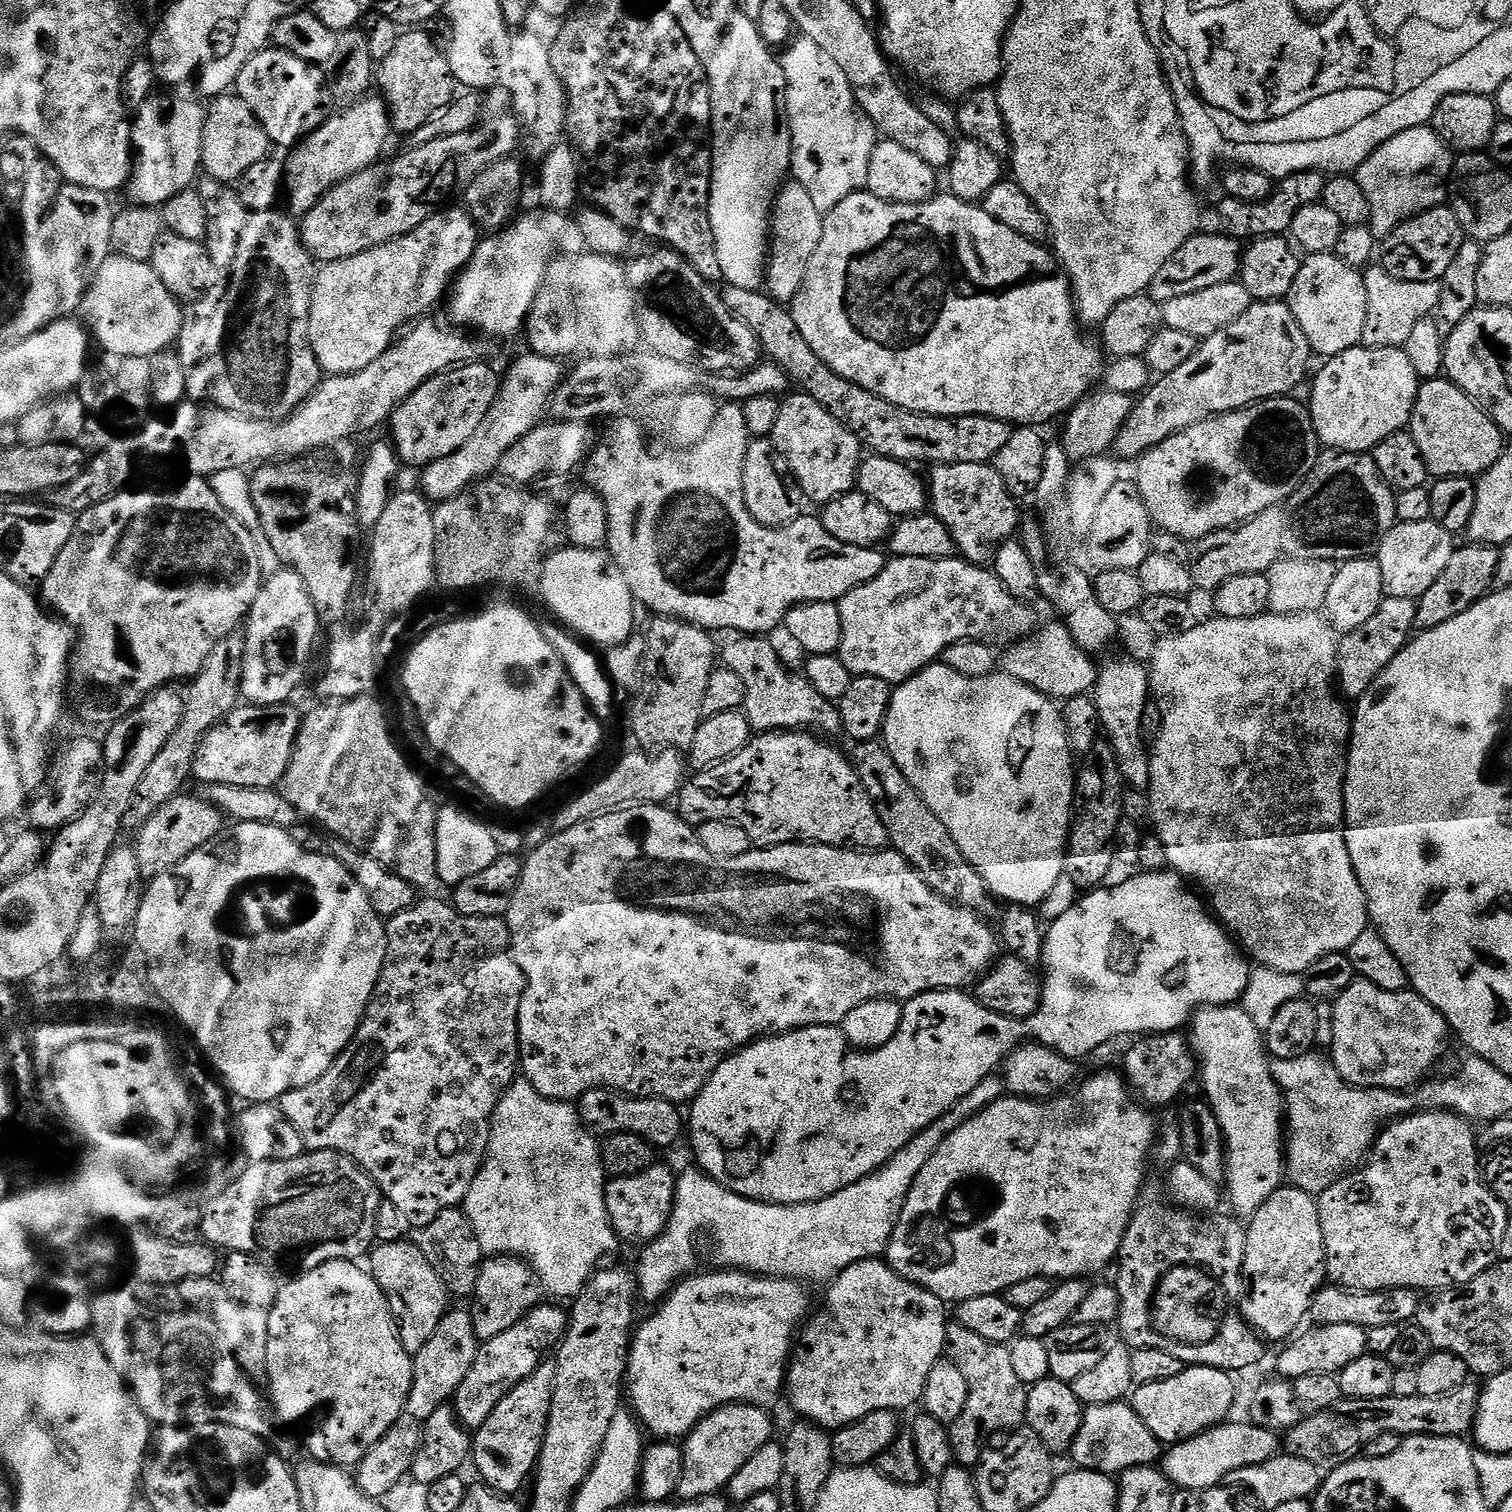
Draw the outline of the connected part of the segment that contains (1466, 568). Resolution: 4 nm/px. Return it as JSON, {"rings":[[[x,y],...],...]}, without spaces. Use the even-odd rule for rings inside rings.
{"rings":[[[1475,542],[1465,545],[1465,548],[1464,545],[1457,547],[1446,570],[1442,570],[1442,575],[1438,577],[1438,582],[1434,582],[1434,586],[1430,586],[1430,590],[1426,590],[1426,594],[1422,594],[1416,601],[1416,627],[1420,632],[1429,632],[1450,622],[1450,618],[1458,618],[1458,614],[1470,610],[1470,606],[1474,606],[1493,591],[1500,548]]]}

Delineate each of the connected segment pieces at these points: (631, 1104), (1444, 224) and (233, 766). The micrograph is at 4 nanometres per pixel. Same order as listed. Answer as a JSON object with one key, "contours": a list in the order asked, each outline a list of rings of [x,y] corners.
{"contours":[[[[595,1088],[580,1097],[578,1111],[589,1132],[603,1138],[614,1134],[638,1134],[657,1149],[672,1148],[686,1132],[686,1116],[669,1100],[654,1100],[650,1096],[630,1096],[610,1088]]],[[[1450,206],[1428,208],[1410,217],[1405,224],[1399,224],[1388,236],[1383,237],[1378,264],[1386,270],[1386,274],[1399,280],[1439,282],[1446,274],[1450,262],[1454,262],[1465,239],[1462,226]]],[[[291,703],[271,706],[240,706],[235,712],[229,712],[223,722],[217,723],[203,737],[202,745],[194,761],[195,779],[200,779],[205,786],[225,784],[226,786],[250,786],[251,788],[276,788],[283,780],[288,767],[292,765],[292,754],[297,751],[300,738],[302,712],[292,707]]]]}

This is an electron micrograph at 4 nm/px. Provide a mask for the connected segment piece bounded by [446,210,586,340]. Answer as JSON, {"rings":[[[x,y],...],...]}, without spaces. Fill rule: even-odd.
{"rings":[[[539,211],[517,219],[507,228],[489,235],[492,236],[489,240],[488,237],[481,239],[476,245],[476,253],[458,273],[446,300],[453,325],[481,337],[493,336],[496,340],[514,335],[519,328],[521,331],[527,325],[532,312],[532,256],[544,260],[555,252],[576,256],[585,250],[584,232],[571,215],[563,211]]]}

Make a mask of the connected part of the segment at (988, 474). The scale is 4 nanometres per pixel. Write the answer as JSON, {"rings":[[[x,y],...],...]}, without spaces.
{"rings":[[[938,464],[931,469],[930,508],[946,522],[963,559],[987,565],[1005,540],[1013,539],[1022,524],[1017,497],[1002,482],[1002,474],[992,464]]]}

